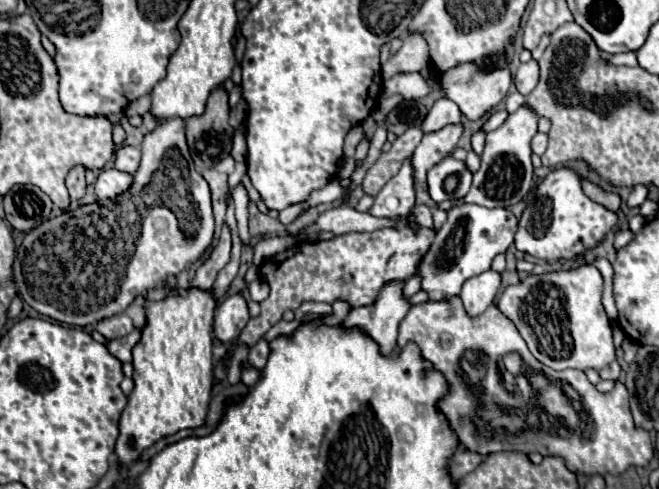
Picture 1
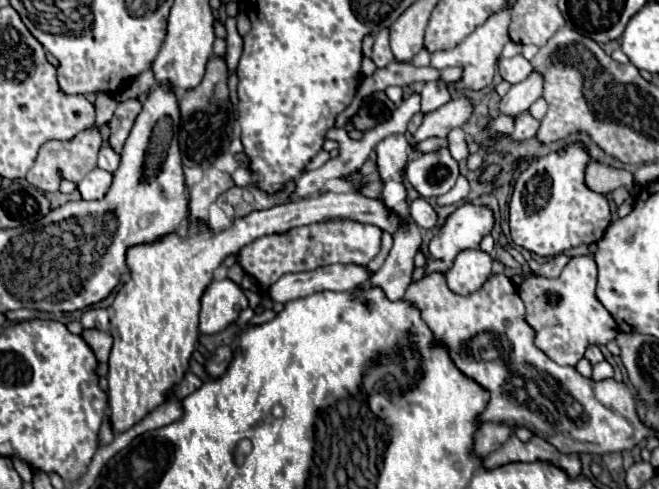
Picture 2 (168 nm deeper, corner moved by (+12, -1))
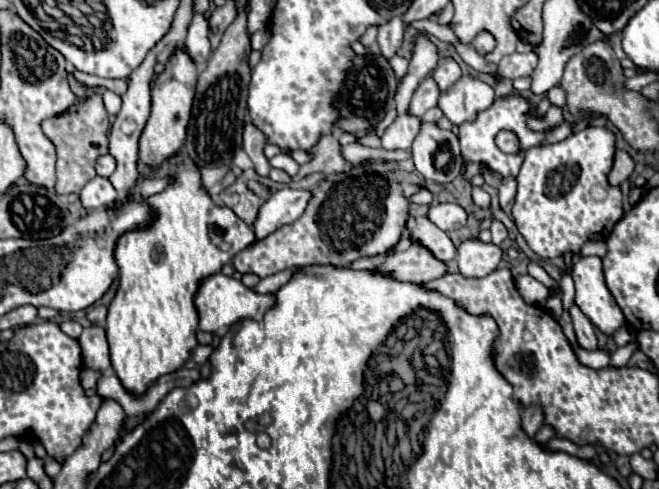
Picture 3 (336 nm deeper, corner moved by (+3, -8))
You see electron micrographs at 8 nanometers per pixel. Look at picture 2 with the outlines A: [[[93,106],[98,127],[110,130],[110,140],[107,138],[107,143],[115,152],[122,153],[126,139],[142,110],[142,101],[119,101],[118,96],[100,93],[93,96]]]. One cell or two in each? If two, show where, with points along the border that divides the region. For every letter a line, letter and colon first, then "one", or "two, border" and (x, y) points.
A: two, border (119, 101), (106, 125), (107, 127)

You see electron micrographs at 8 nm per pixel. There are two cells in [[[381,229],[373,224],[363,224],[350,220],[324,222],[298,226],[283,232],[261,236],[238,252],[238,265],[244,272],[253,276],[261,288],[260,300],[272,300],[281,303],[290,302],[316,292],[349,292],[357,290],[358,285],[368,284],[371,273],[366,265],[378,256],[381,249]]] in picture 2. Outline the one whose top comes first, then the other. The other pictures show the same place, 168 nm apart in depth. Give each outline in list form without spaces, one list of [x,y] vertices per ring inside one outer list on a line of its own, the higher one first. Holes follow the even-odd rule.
[[[350,220],[298,226],[283,232],[261,236],[238,252],[238,265],[253,276],[261,288],[261,299],[270,300],[270,288],[284,274],[316,270],[329,264],[356,264],[366,267],[381,249],[381,229],[373,224]]]
[[[329,264],[312,271],[284,274],[272,285],[269,294],[272,301],[285,303],[316,292],[355,291],[359,284],[368,284],[371,275],[364,266]]]

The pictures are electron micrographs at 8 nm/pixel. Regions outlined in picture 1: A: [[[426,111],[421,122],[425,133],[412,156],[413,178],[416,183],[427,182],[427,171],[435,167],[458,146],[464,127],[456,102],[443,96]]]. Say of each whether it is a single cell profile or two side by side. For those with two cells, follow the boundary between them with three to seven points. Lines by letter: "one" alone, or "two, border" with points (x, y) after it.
A: two, border (459, 123), (451, 122), (437, 130), (425, 133)

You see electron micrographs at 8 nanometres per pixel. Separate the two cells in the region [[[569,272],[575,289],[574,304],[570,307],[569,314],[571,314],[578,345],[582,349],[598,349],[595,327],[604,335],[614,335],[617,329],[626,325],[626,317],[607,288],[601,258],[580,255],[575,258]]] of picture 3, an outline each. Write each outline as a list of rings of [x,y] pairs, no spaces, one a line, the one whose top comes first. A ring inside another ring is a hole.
[[[580,255],[575,258],[570,277],[574,281],[574,304],[604,335],[614,335],[626,325],[626,317],[605,282],[602,259]]]
[[[573,304],[570,307],[569,314],[571,314],[571,321],[576,333],[578,345],[581,346],[582,349],[598,349],[598,340],[595,335],[594,325],[587,316],[583,314],[583,311],[579,309],[577,304]]]

